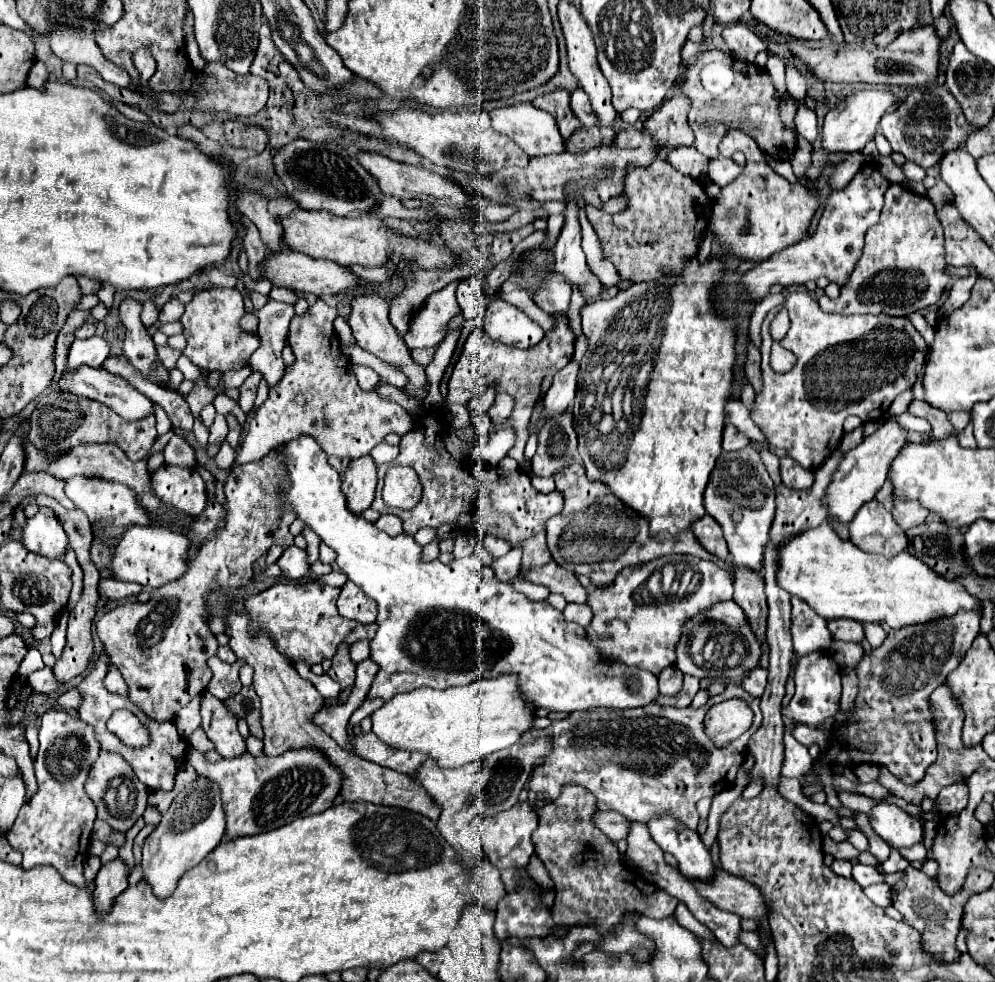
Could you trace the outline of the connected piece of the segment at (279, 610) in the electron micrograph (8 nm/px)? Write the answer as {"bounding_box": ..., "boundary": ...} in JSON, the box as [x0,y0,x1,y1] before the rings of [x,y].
{"bounding_box":[246,584,376,666],"boundary":[[[274,584],[268,590],[252,596],[246,600],[246,612],[248,612],[248,628],[258,628],[258,632],[270,636],[276,644],[276,648],[292,662],[306,662],[308,666],[320,664],[324,658],[332,658],[338,644],[352,644],[360,638],[374,638],[376,634],[376,624],[362,624],[356,620],[348,620],[342,618],[336,610],[336,600],[340,596],[340,588],[336,586],[328,586],[328,584]]]}

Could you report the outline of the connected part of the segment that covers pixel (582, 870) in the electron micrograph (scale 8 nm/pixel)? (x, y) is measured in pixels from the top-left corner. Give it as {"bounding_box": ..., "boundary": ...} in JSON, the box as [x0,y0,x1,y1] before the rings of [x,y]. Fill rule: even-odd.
{"bounding_box":[532,784,678,962],"boundary":[[[578,784],[564,786],[556,800],[536,808],[538,828],[532,832],[532,842],[536,846],[536,856],[542,860],[556,886],[556,902],[552,908],[554,920],[568,926],[592,924],[600,934],[596,944],[598,950],[612,956],[628,952],[636,960],[648,962],[654,952],[654,942],[640,934],[636,924],[630,920],[626,924],[624,916],[630,912],[634,918],[668,918],[672,916],[678,900],[660,892],[660,888],[654,888],[650,882],[644,884],[642,878],[638,878],[638,872],[624,866],[616,844],[608,840],[600,828],[596,828],[596,812],[596,798]]]}

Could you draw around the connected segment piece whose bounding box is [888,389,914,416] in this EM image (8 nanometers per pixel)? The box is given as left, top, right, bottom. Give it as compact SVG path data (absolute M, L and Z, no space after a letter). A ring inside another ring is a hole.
M912 389L900 393L891 404L889 413L892 416L902 414L907 411L909 404L914 400Z

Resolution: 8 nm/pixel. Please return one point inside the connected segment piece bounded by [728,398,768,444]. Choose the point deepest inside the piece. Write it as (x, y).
(737, 414)

